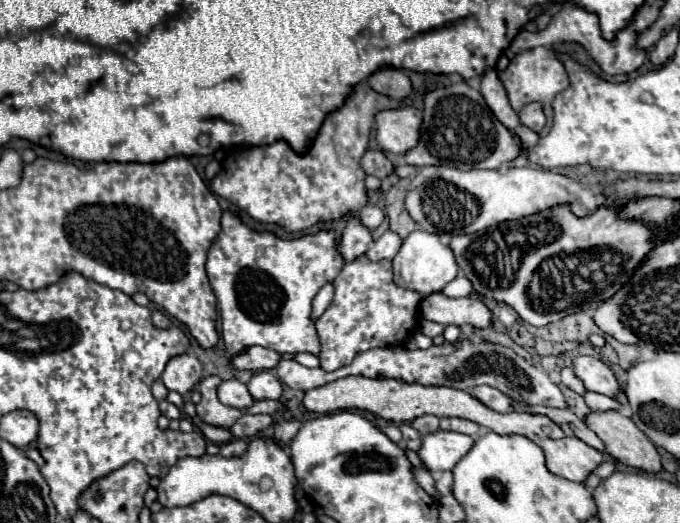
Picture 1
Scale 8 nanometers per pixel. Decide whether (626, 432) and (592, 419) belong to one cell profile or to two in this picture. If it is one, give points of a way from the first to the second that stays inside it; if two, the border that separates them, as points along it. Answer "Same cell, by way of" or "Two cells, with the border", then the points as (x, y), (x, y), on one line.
Same cell, by way of (609, 429)

